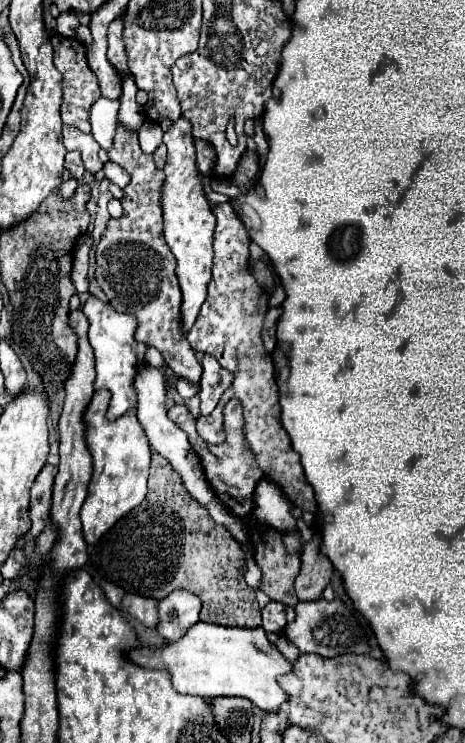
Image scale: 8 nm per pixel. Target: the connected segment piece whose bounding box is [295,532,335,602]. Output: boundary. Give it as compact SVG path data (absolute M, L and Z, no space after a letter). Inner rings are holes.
M315 532L313 540L305 544L301 552L301 572L295 580L295 592L299 600L317 600L323 588L331 582L333 572L333 564L321 554L321 534Z

